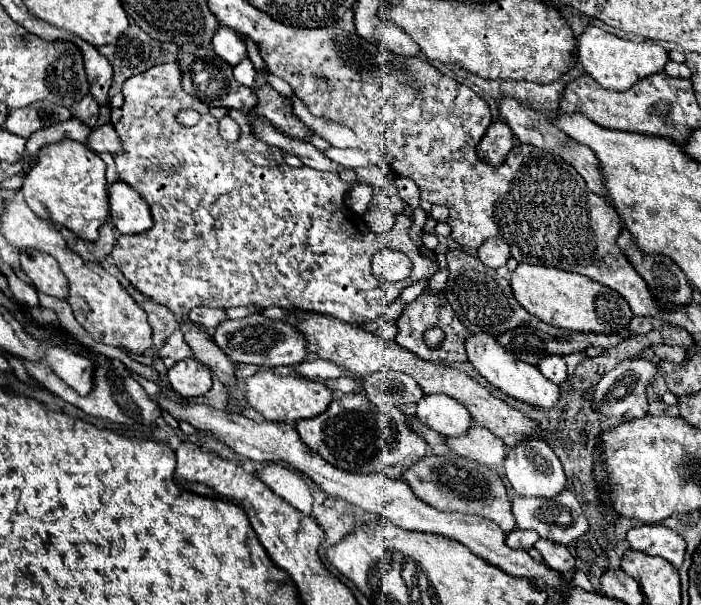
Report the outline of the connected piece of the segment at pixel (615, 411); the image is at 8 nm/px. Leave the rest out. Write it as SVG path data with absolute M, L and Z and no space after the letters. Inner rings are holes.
M633 357L627 361L621 361L615 369L605 373L601 381L597 383L597 391L593 397L595 409L599 409L601 415L605 417L645 417L647 415L647 387L657 379L659 375L659 365L651 359L645 357Z

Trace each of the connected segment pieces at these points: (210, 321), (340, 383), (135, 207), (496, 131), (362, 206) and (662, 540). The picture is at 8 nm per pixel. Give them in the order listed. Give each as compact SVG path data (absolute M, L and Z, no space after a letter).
M197 307L197 309L193 309L193 311L189 313L189 319L191 319L193 323L197 323L197 325L209 329L209 331L215 329L217 323L223 323L225 317L227 317L227 315L225 315L223 309L209 309L209 307Z
M339 377L339 379L331 379L325 381L325 385L333 391L333 393L361 393L361 383L353 377Z
M115 181L109 187L109 207L119 233L143 233L153 225L145 199L123 181Z
M495 121L479 141L477 155L489 165L501 165L511 149L513 149L513 131L505 123Z
M363 183L355 185L355 187L349 191L349 195L347 195L347 203L351 205L351 209L357 211L359 215L363 215L363 213L369 209L371 191L373 191L373 189L367 187L367 185L363 185Z
M643 525L637 529L631 529L627 533L627 541L631 543L631 549L637 549L647 555L657 555L669 561L675 569L679 569L685 561L685 539L663 525Z

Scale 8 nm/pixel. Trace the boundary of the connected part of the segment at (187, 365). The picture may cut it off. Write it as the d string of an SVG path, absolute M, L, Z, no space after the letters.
M199 359L177 361L169 369L167 379L171 387L185 399L205 395L211 389L211 369Z

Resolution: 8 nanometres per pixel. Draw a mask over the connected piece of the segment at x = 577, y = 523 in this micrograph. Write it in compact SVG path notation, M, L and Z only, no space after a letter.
M563 491L555 499L541 499L541 497L515 497L513 499L513 515L517 519L517 525L521 529L533 529L543 539L563 543L563 545L575 545L575 541L583 539L589 531L589 521L577 501L577 497L571 491Z

